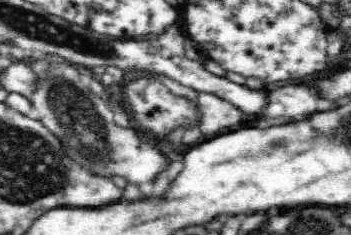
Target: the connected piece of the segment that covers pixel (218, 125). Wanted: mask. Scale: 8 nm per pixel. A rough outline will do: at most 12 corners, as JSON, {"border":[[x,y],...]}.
{"border":[[198,91],[201,134],[229,131],[243,118],[231,102]]}

